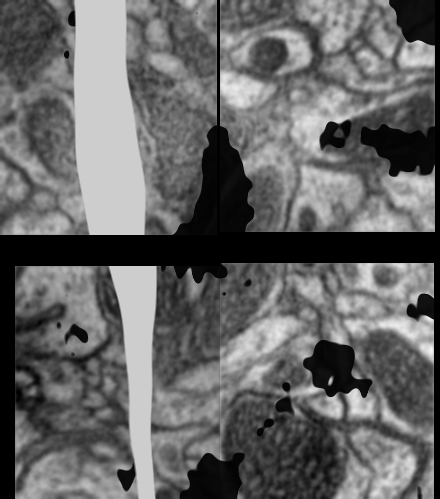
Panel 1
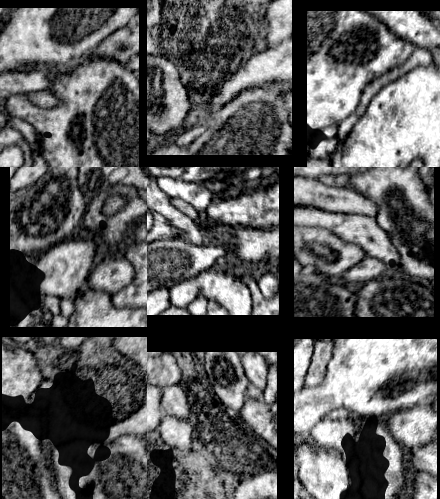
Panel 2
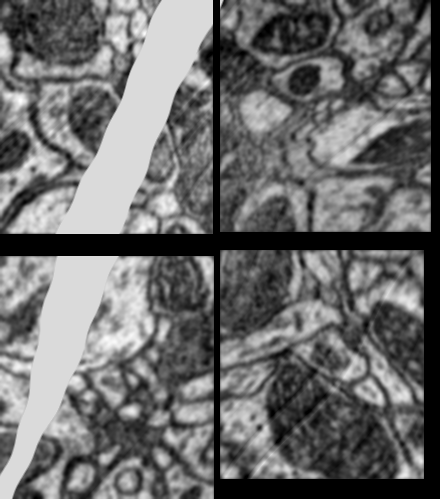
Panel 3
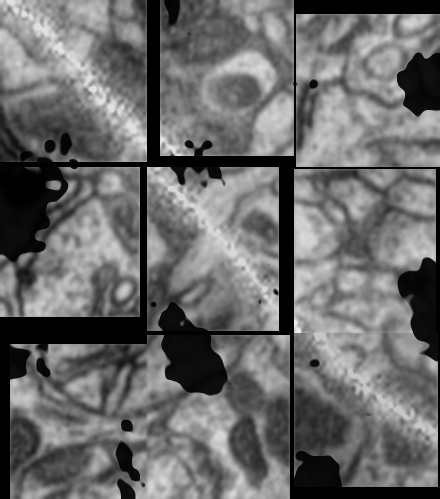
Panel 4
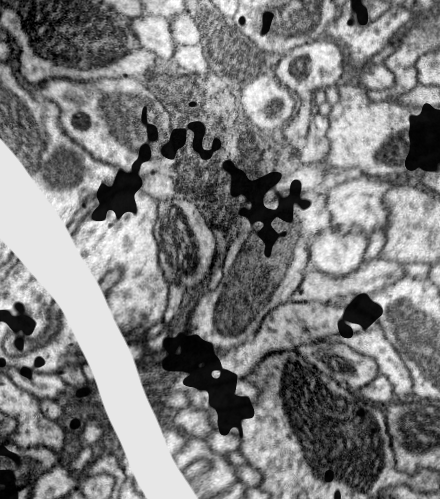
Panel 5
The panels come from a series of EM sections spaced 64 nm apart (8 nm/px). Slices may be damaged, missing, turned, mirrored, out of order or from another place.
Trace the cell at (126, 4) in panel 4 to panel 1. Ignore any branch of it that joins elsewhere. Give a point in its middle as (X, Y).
(158, 33)

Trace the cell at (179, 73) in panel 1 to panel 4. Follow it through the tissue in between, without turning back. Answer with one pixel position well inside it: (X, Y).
(130, 33)

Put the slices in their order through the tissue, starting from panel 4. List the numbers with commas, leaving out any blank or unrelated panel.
4, 2, 5, 3, 1

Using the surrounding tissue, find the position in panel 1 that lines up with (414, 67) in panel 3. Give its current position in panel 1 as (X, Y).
(391, 37)

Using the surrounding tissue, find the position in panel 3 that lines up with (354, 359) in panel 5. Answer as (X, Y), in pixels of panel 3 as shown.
(346, 359)

